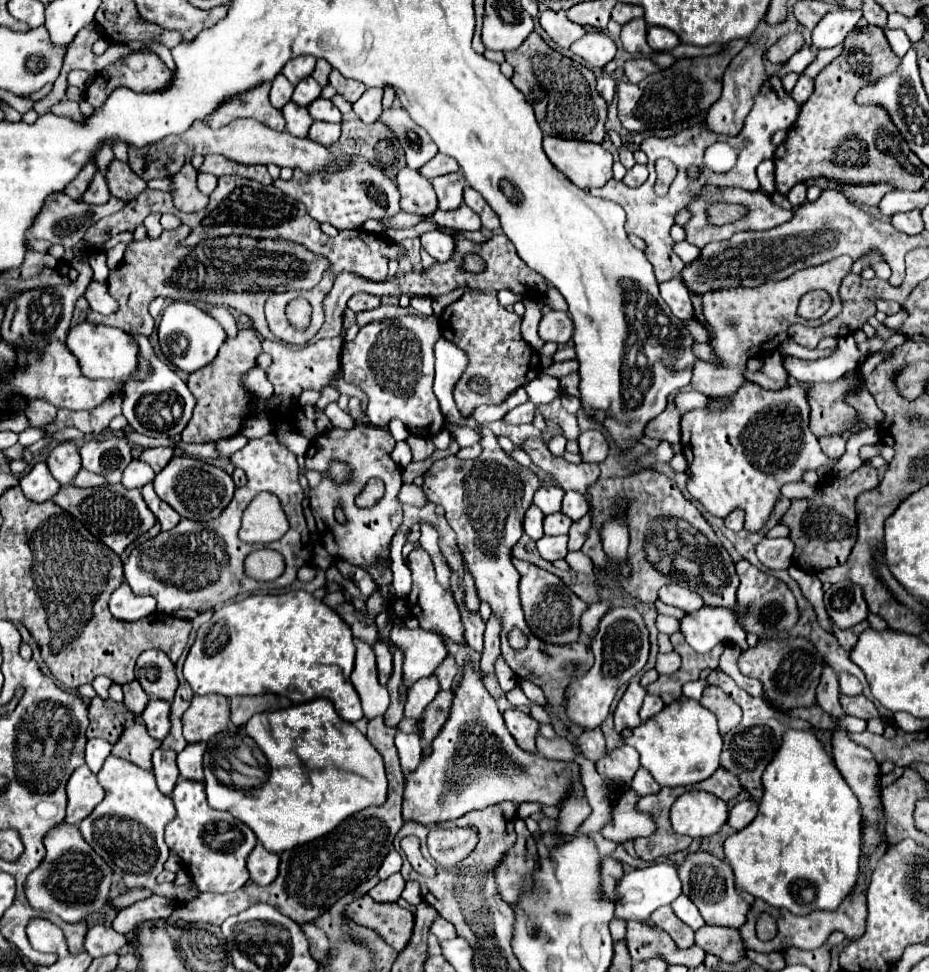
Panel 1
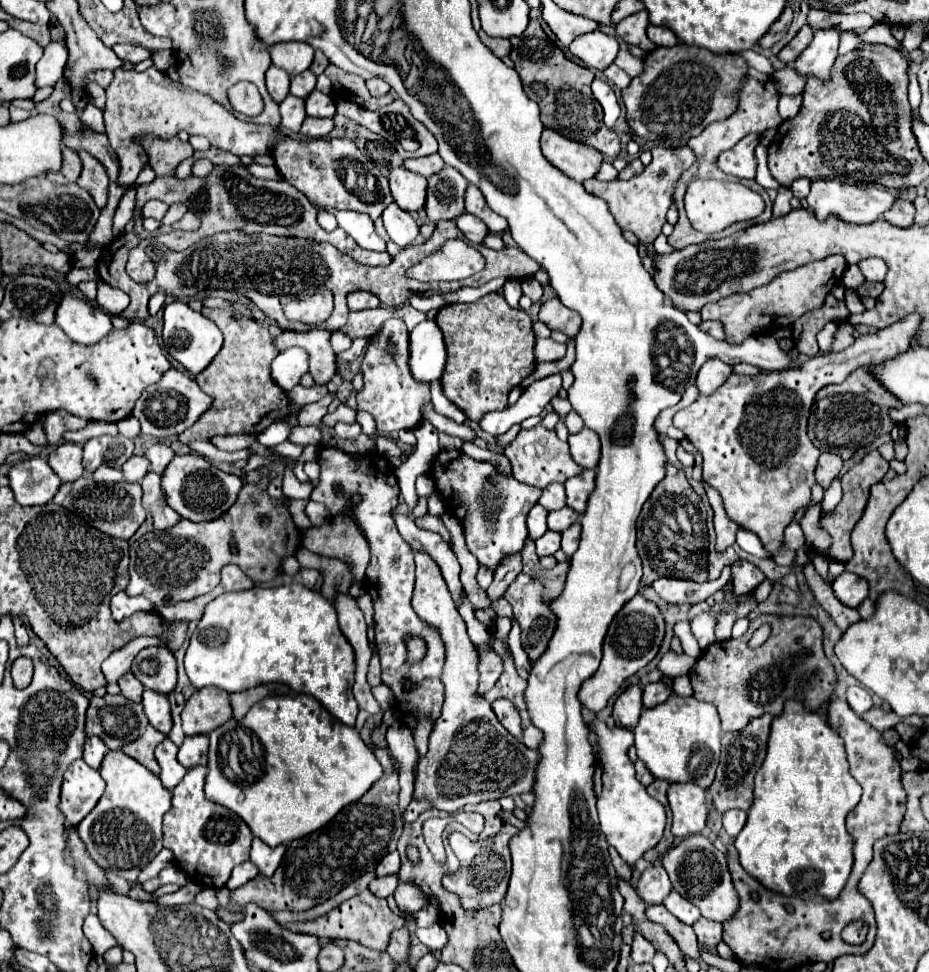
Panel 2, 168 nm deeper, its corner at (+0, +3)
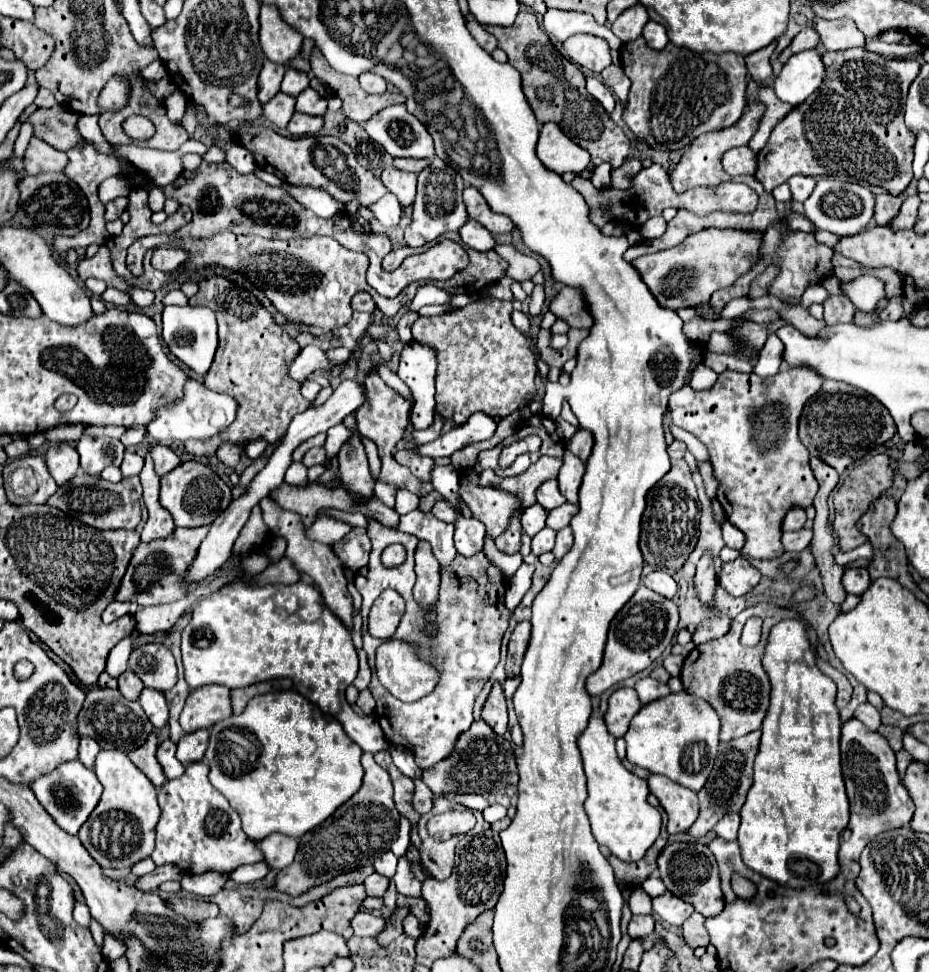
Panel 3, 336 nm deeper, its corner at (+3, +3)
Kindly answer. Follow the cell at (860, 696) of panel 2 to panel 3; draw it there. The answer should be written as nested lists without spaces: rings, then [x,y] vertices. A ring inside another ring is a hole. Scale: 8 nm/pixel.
[[[869,702],[857,706],[855,718],[861,720],[861,722],[863,722],[867,728],[871,728],[871,730],[877,730],[879,724],[881,724],[881,720],[879,720],[879,710],[877,710],[875,706],[871,706]]]

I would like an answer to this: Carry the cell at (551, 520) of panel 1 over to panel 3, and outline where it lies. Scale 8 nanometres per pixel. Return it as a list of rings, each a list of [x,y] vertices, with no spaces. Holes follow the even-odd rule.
[[[565,502],[559,508],[553,508],[549,512],[549,516],[547,516],[547,526],[551,530],[561,530],[561,528],[569,526],[569,522],[577,514],[577,510],[579,510],[579,506],[577,504],[569,504],[569,502]]]

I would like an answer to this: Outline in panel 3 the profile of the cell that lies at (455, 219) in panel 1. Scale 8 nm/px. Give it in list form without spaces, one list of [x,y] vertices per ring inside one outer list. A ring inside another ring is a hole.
[[[467,220],[467,222],[459,228],[459,234],[461,234],[461,240],[463,240],[469,248],[473,248],[473,250],[485,252],[485,250],[495,248],[495,240],[493,240],[491,232],[487,232],[487,228],[481,226],[481,224],[475,222],[475,220]]]

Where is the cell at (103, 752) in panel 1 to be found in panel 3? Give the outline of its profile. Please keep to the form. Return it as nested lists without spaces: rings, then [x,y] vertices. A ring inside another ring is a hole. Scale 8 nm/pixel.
[[[83,736],[83,738],[81,738],[81,746],[79,746],[79,760],[81,760],[87,768],[93,768],[99,750],[101,750],[101,748],[99,748],[99,744],[97,744],[93,738]]]

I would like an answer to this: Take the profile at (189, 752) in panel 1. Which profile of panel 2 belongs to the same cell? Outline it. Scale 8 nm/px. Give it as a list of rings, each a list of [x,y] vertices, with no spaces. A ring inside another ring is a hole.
[[[208,736],[184,738],[178,752],[178,762],[186,770],[190,770],[194,766],[206,766],[206,760],[208,760]]]

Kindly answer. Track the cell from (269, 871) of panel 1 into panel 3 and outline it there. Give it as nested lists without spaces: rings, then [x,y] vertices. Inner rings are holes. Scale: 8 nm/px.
[[[271,834],[257,842],[257,848],[263,852],[263,860],[273,870],[283,870],[283,866],[289,866],[295,856],[297,840],[283,836],[283,834]]]

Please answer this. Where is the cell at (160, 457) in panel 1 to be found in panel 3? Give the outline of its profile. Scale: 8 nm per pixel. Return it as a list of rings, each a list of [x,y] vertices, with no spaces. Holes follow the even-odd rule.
[[[155,444],[151,448],[151,458],[155,462],[155,472],[157,476],[165,476],[167,472],[171,472],[175,466],[179,466],[179,456],[169,448],[169,446],[163,446],[163,444]]]

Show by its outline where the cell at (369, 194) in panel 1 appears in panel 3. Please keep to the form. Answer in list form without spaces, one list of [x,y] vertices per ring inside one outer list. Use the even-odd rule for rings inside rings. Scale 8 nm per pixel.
[[[249,124],[239,130],[239,142],[255,156],[259,168],[271,170],[281,180],[295,186],[315,186],[325,190],[341,204],[357,202],[361,208],[369,208],[381,196],[387,194],[387,188],[371,170],[365,170],[349,144],[335,136],[303,136],[303,138],[285,138],[271,128]]]

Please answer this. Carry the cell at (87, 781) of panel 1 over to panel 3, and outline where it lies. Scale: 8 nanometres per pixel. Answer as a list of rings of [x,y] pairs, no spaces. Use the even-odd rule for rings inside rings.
[[[71,760],[65,762],[61,766],[55,768],[55,772],[39,778],[33,782],[31,790],[35,792],[37,800],[41,802],[41,806],[55,818],[55,822],[69,834],[77,834],[79,826],[87,820],[87,816],[91,814],[91,810],[97,806],[99,798],[101,798],[101,782],[97,780],[95,772],[85,768],[79,760]]]

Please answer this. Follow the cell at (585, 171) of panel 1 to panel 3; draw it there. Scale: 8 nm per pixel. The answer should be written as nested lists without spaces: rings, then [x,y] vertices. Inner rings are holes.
[[[555,122],[541,126],[537,156],[549,170],[557,174],[565,174],[565,172],[581,174],[591,164],[591,156],[587,154],[587,150],[571,142],[559,130],[559,126],[555,126]]]

